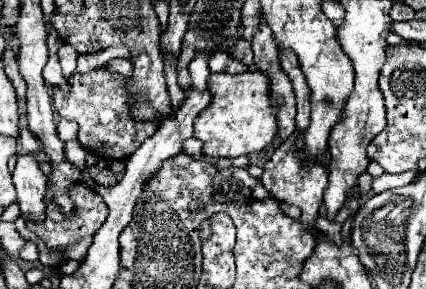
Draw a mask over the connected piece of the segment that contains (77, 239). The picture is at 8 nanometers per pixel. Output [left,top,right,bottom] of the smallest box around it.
[26,182,108,260]

